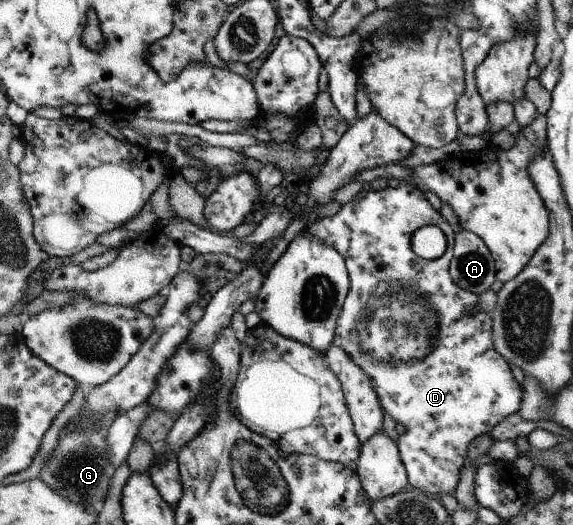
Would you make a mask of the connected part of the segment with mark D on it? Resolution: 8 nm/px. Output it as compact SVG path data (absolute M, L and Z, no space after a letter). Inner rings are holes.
M392 183L386 189L383 189L383 191L373 191L369 188L354 199L351 199L349 203L342 205L341 211L333 215L333 217L319 218L307 224L304 231L314 239L332 246L339 254L343 255L344 261L347 263L348 277L351 279L351 289L344 300L343 312L336 320L333 344L343 349L349 355L349 358L352 358L352 361L370 378L385 413L390 415L397 424L405 426L405 434L397 439L396 445L399 447L400 457L408 469L410 486L430 496L438 497L441 493L453 495L460 479L460 470L468 459L468 448L471 441L481 435L489 434L493 429L497 429L497 424L501 422L501 419L505 419L507 415L519 413L519 405L522 405L521 401L524 401L524 399L521 399L524 391L521 391L522 386L513 379L511 369L509 369L505 359L493 348L493 313L481 309L481 311L469 315L469 307L481 305L482 294L463 290L453 281L450 269L458 232L457 229L453 229L453 225L449 225L449 217L445 217L445 213L441 213L441 209L437 209L437 205L433 205L433 201L429 201L429 199L429 194L425 194L424 191L412 184ZM424 226L439 227L445 235L447 251L443 253L442 257L435 260L425 260L419 258L413 252L411 239L415 231Z

